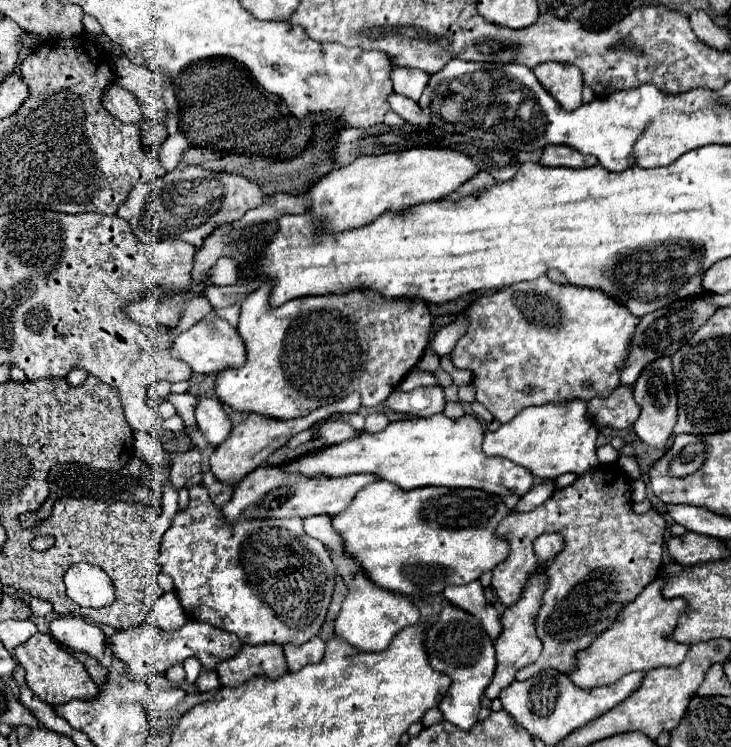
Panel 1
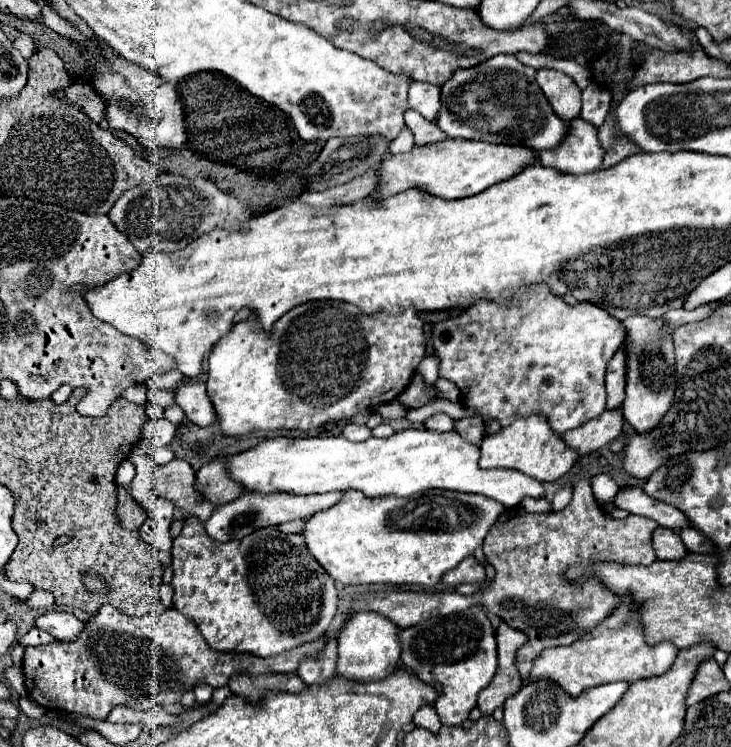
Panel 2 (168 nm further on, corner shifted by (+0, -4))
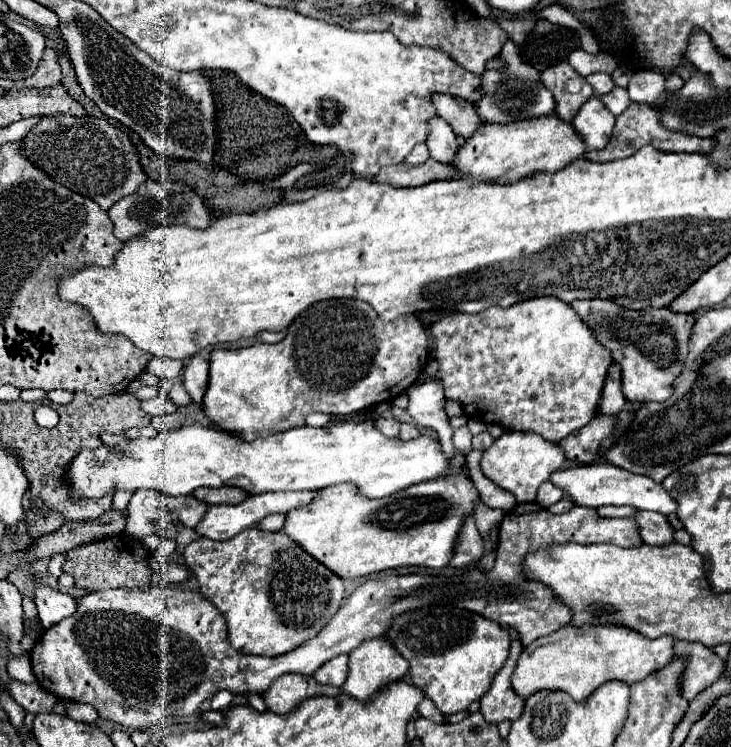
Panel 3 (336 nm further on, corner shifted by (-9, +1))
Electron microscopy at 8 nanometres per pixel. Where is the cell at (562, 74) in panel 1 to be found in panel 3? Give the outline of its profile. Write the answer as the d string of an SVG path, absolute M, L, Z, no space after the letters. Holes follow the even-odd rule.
M557 63L547 67L539 75L541 83L553 93L555 97L555 113L563 121L571 121L581 105L593 95L591 85L581 77L569 63Z

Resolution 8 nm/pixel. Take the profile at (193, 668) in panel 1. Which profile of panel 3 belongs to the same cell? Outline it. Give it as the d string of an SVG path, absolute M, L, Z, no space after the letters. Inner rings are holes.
M219 691L219 693L211 699L211 707L213 707L213 709L217 709L217 711L221 711L221 709L229 707L231 699L233 699L233 695L231 695L229 691Z

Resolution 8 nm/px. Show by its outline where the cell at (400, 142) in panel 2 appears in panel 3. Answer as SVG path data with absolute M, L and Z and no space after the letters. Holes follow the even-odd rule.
M421 143L421 145L417 145L417 147L407 155L407 159L405 159L405 161L409 161L409 163L417 165L417 163L423 163L423 161L427 161L427 159L429 159L427 145L425 145L425 143Z

